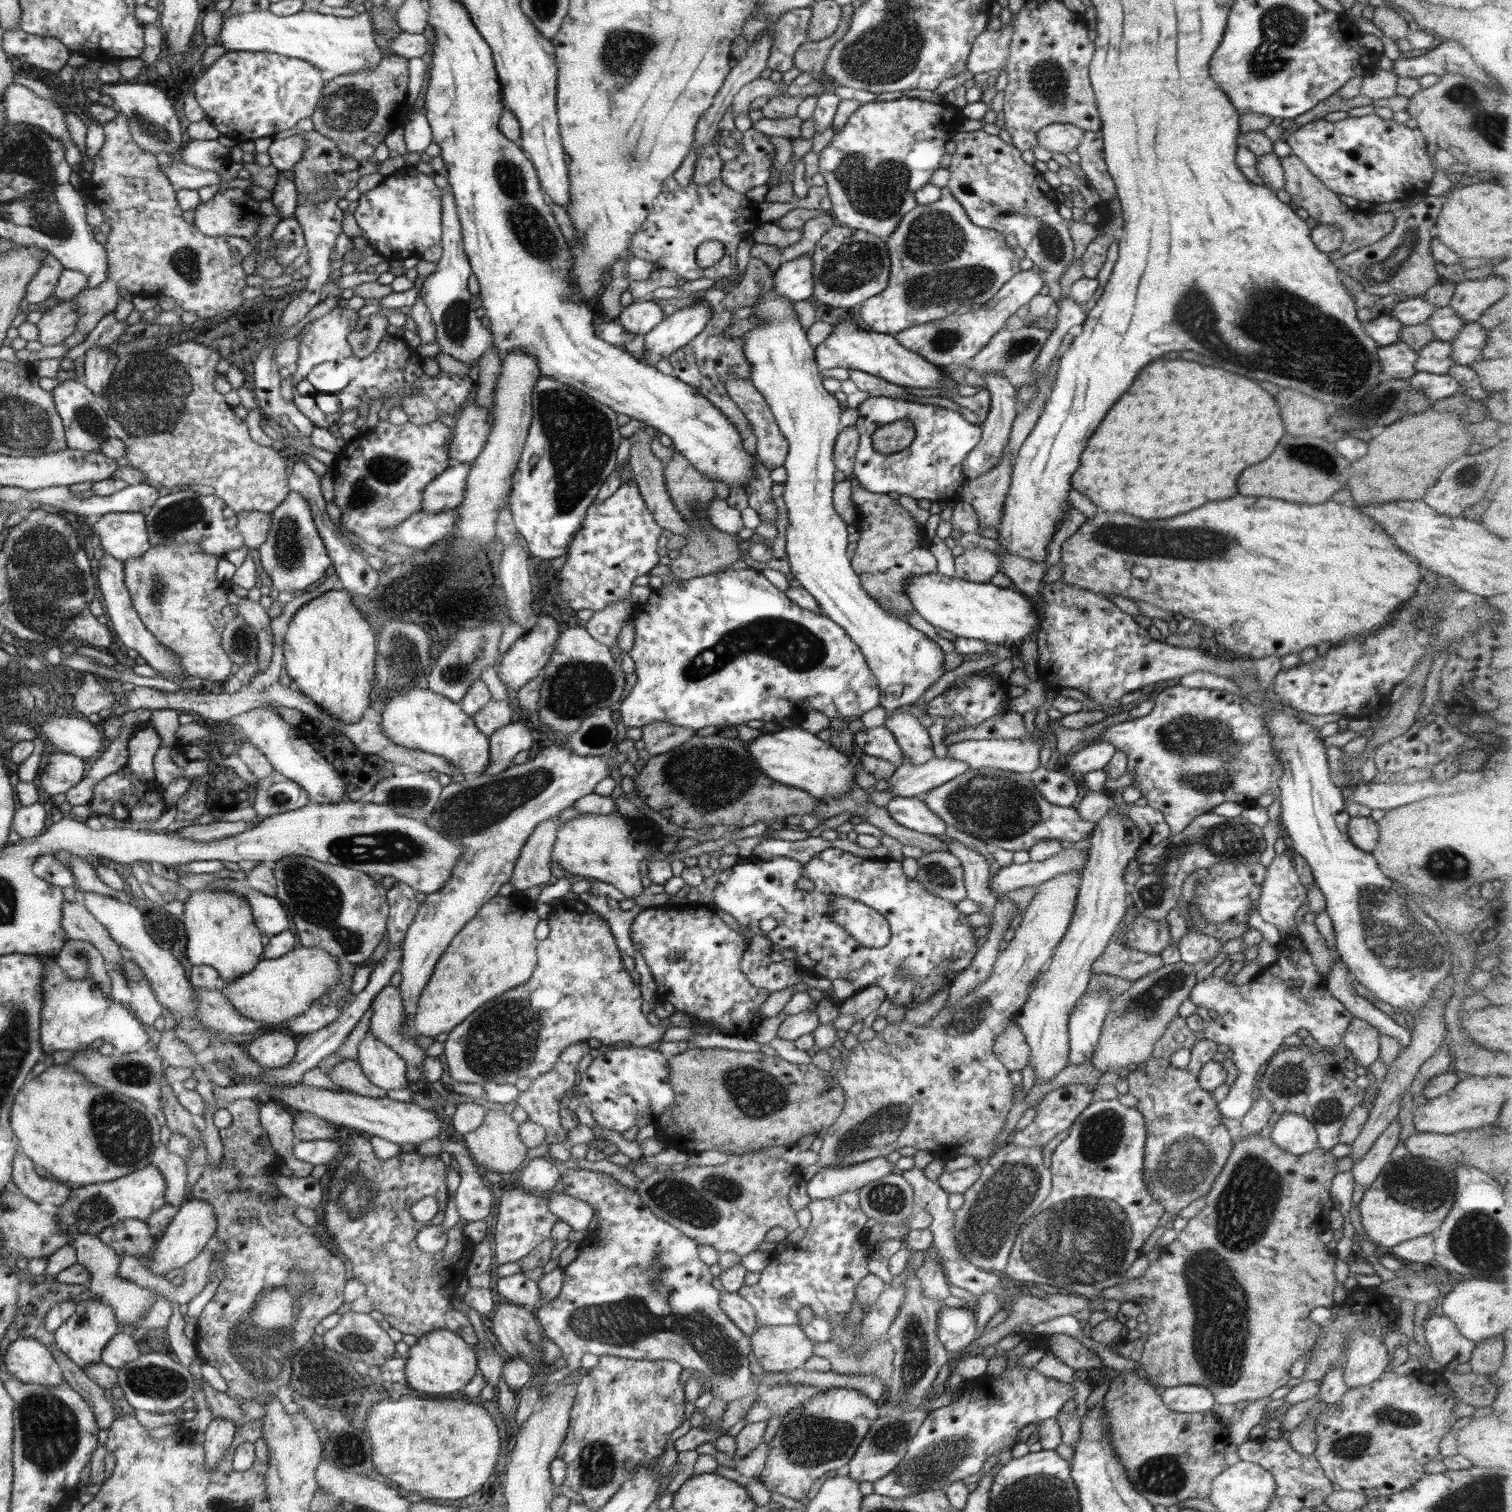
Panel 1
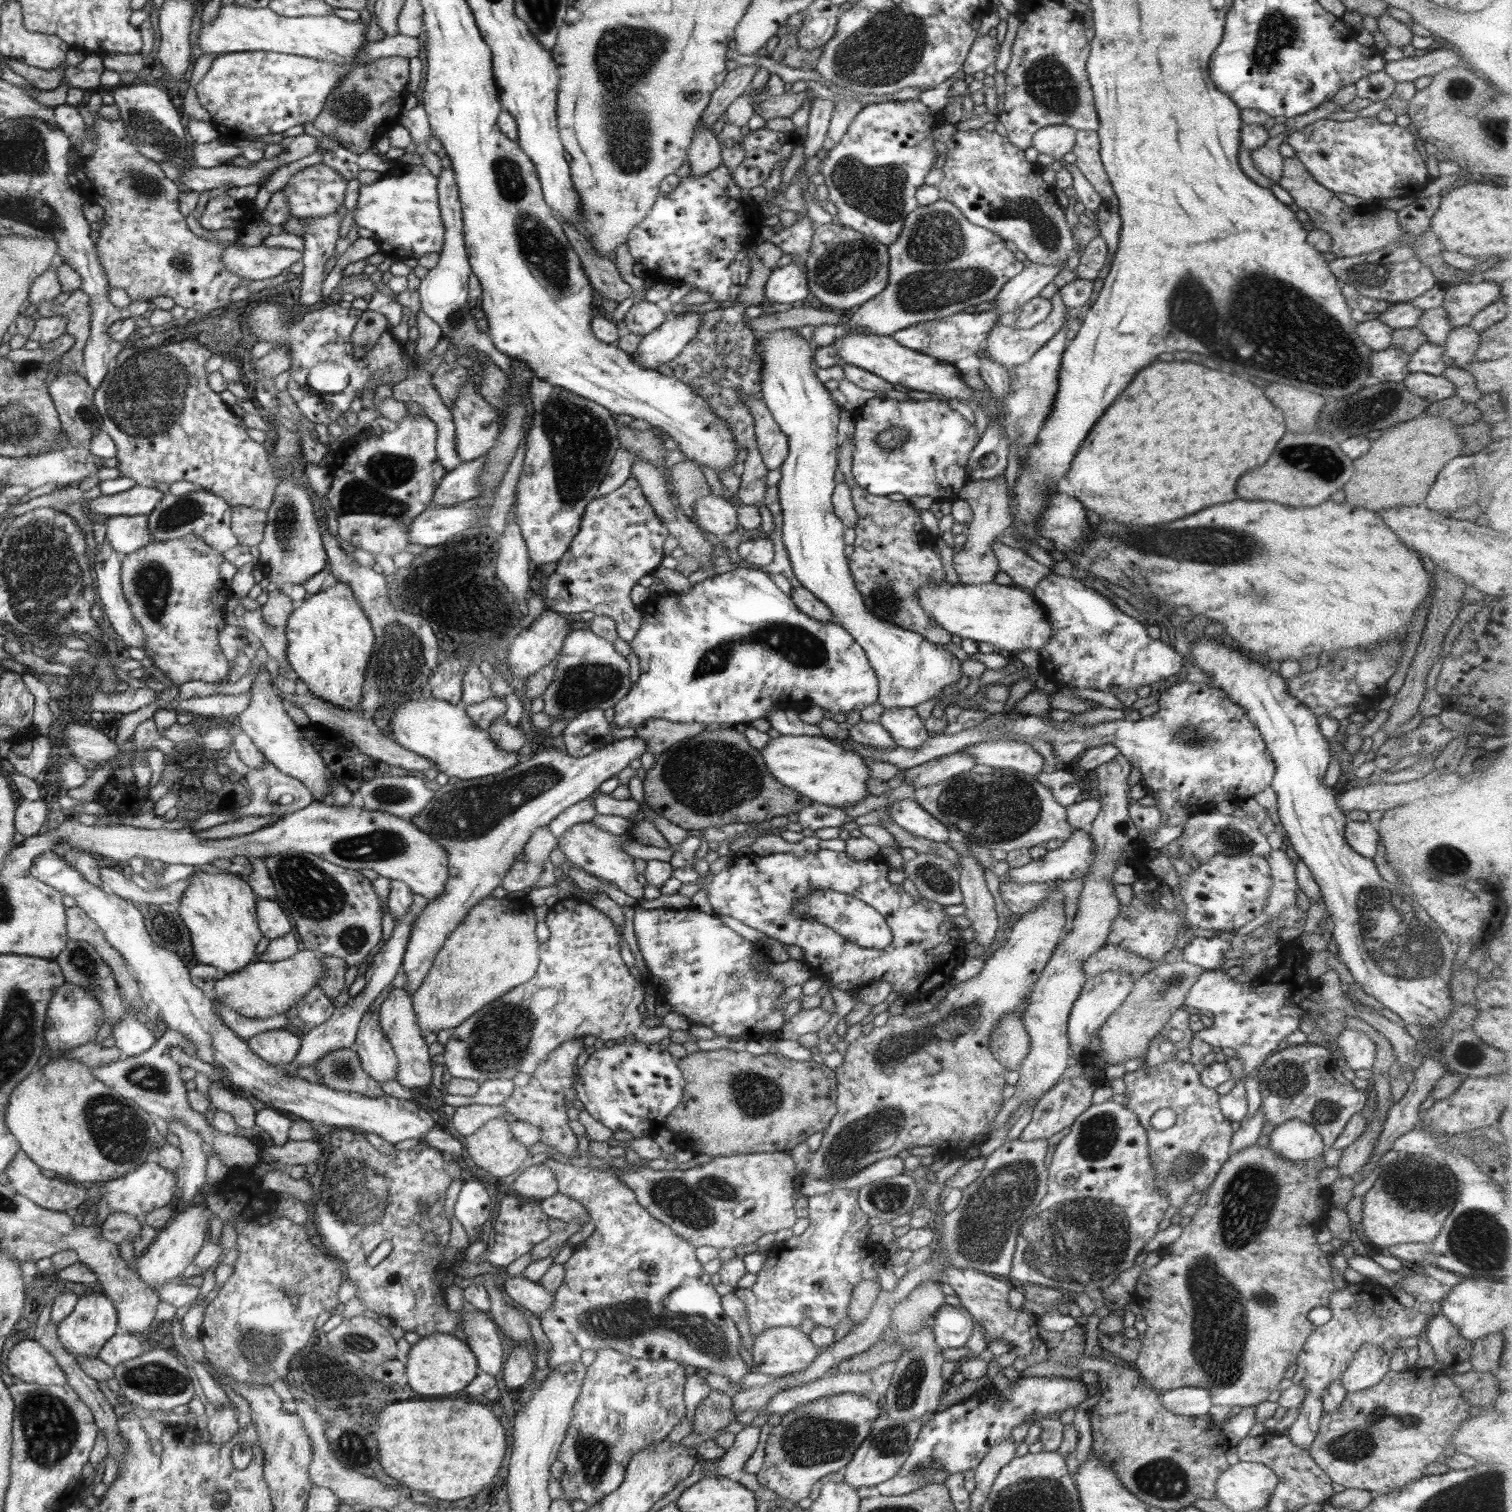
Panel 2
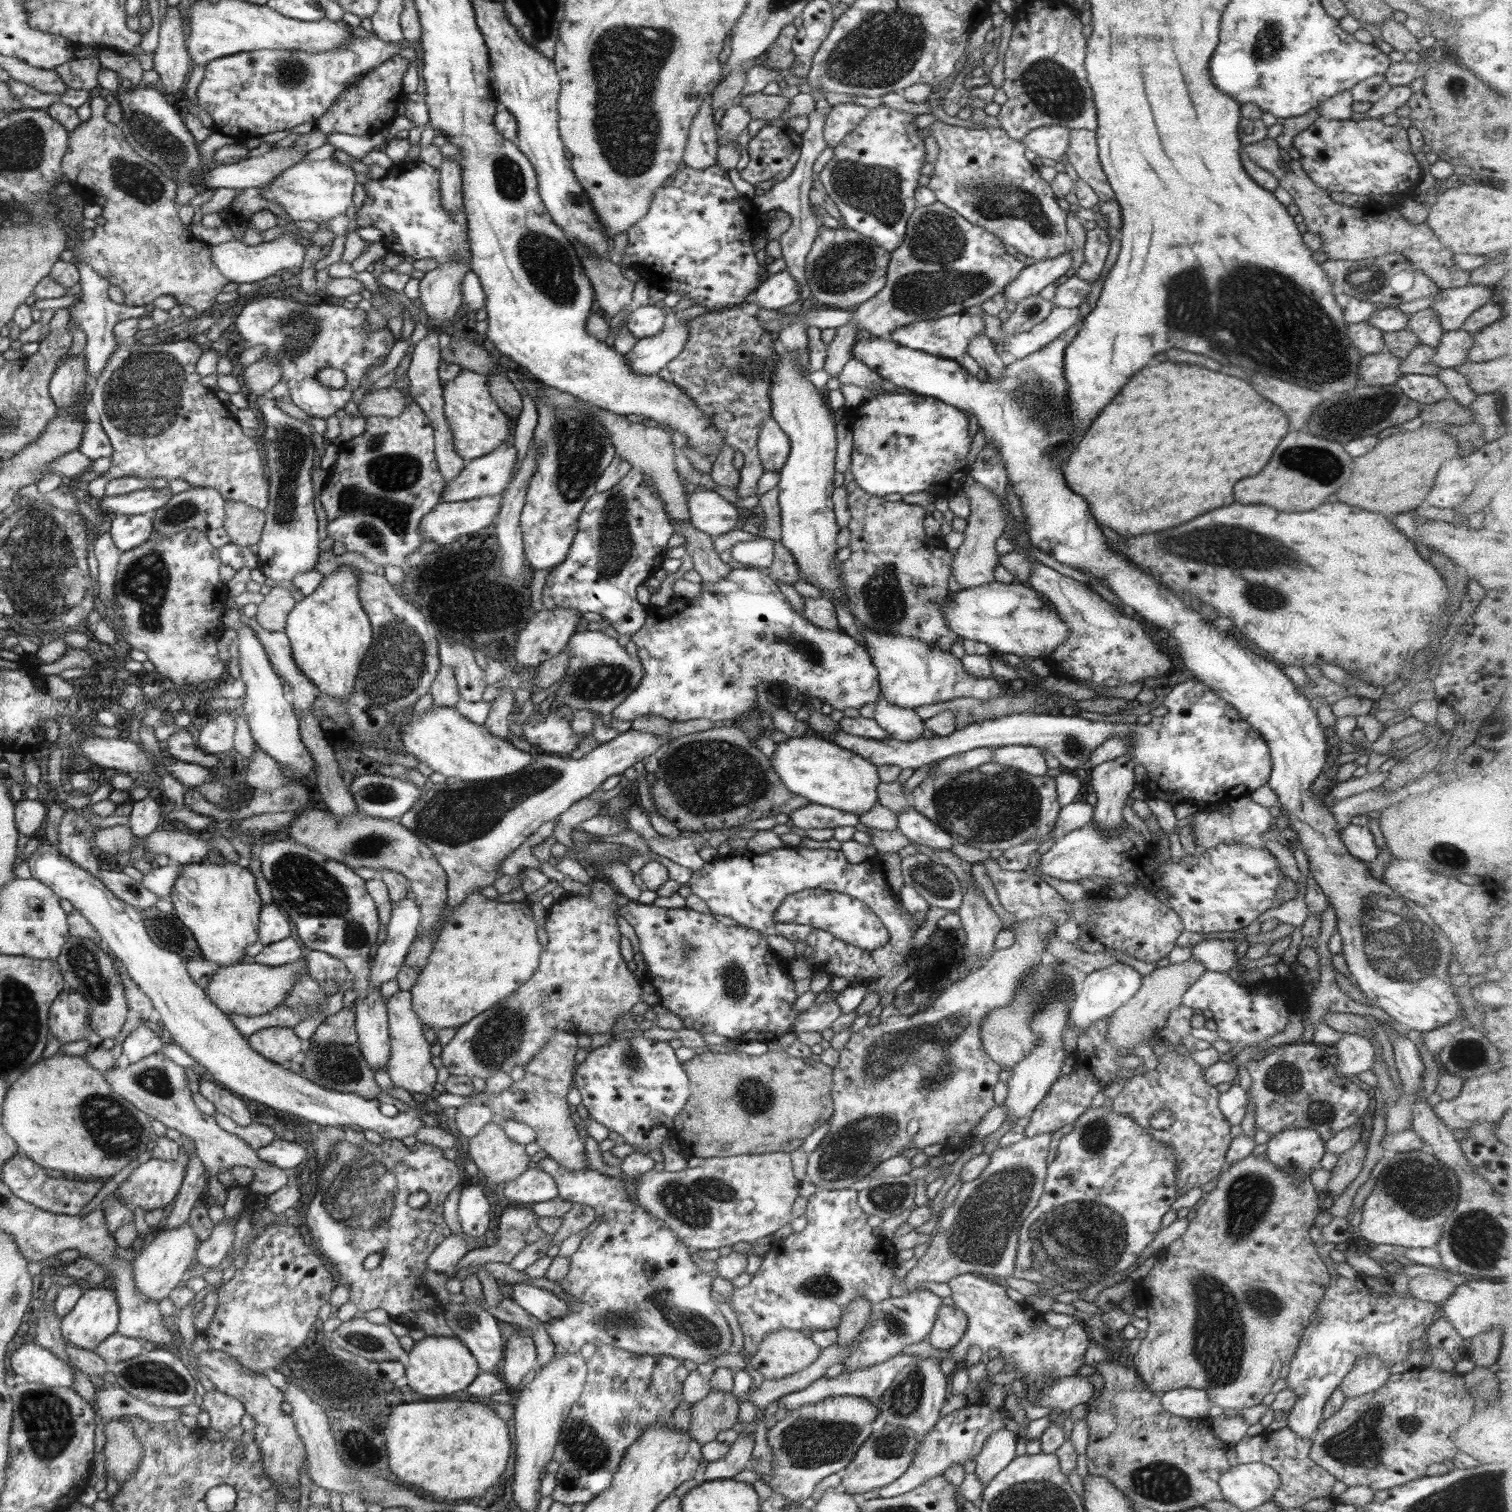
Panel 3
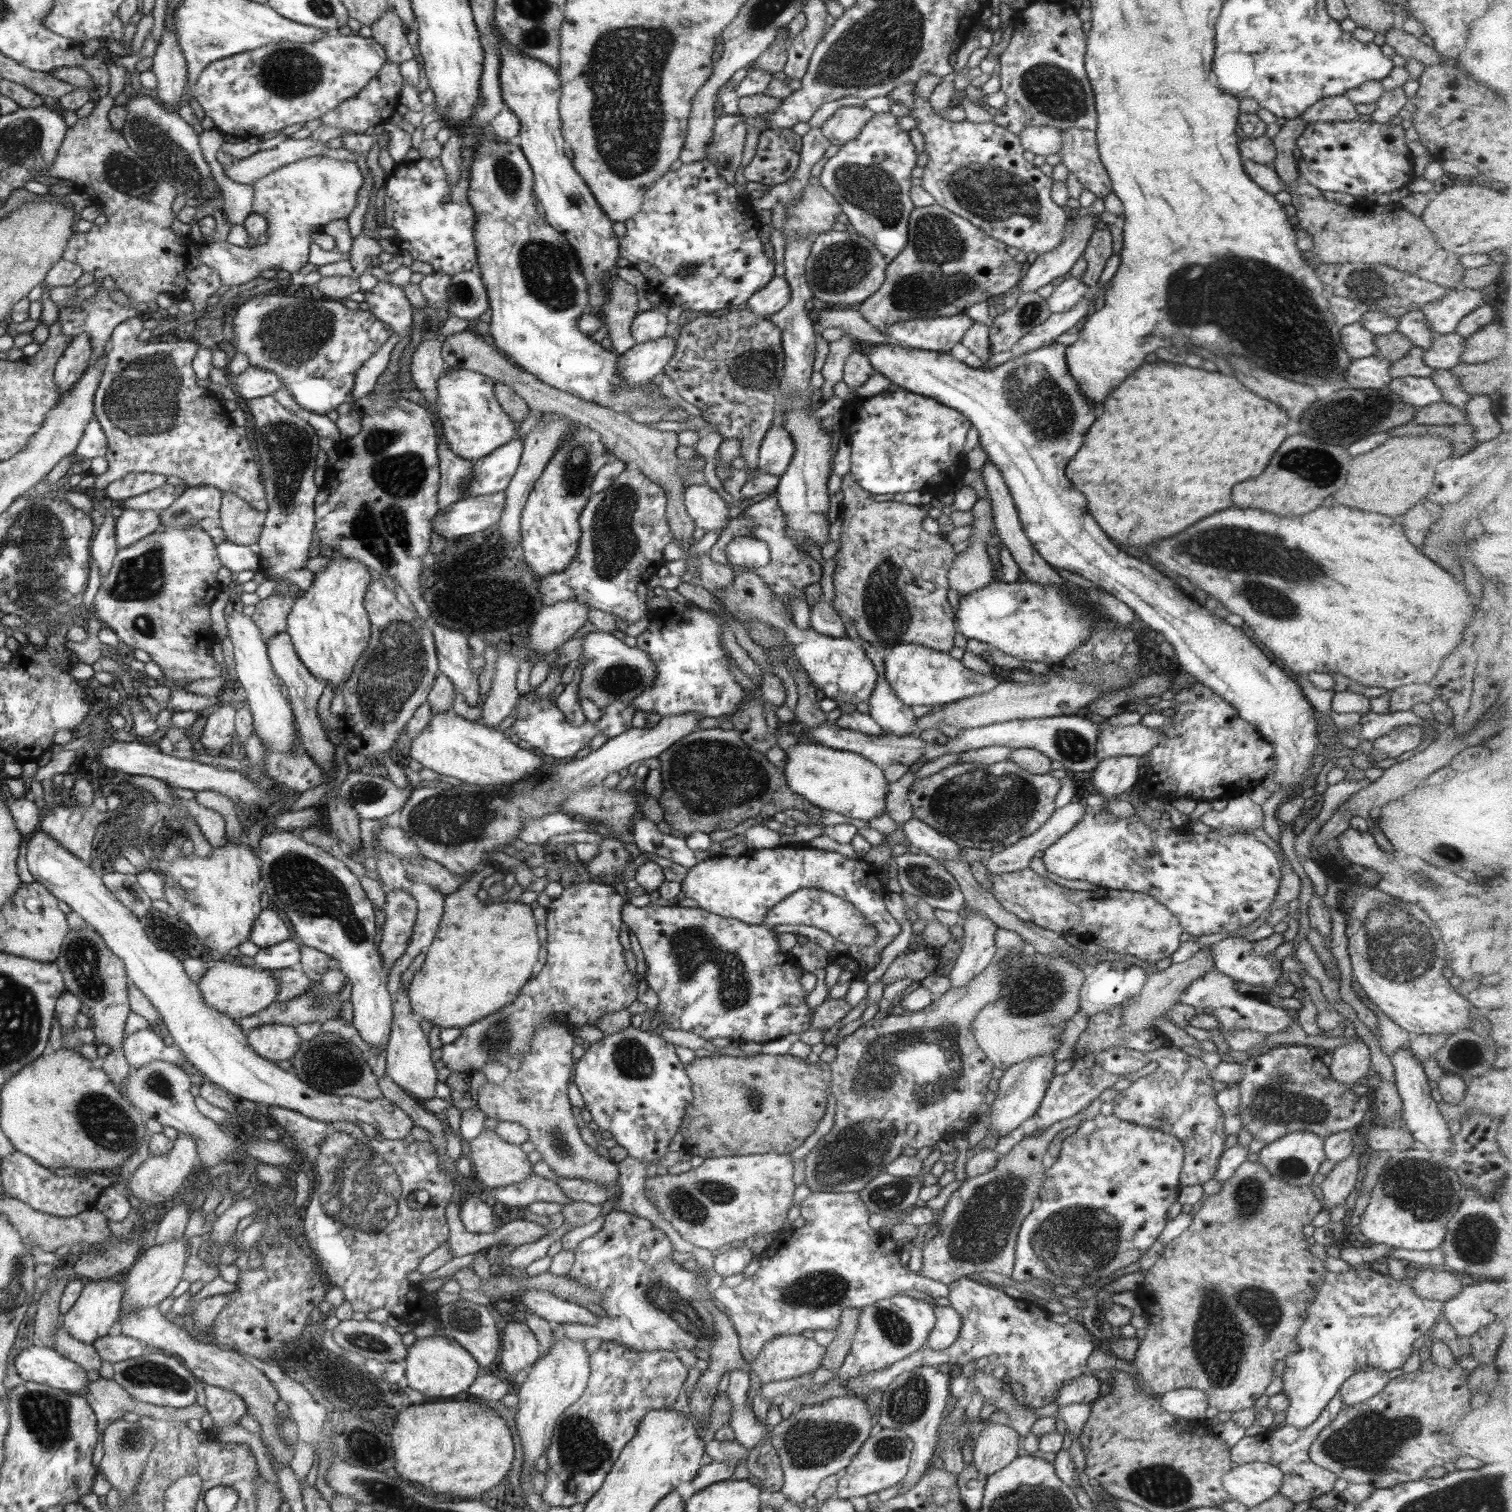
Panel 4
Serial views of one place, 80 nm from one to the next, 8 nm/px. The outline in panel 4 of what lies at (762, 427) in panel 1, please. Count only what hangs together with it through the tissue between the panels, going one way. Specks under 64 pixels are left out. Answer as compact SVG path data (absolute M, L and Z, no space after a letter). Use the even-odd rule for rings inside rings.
M773 424L759 446L758 469L780 477L788 470L794 452L796 449L787 430Z

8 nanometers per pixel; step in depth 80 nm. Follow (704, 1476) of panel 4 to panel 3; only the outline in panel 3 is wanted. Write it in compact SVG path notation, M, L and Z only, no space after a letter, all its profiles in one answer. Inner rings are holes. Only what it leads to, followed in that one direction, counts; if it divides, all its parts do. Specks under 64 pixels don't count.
M755 1434L739 1435L731 1444L726 1456L720 1460L709 1462L704 1481L716 1479L733 1479L736 1474L751 1466L755 1445Z

